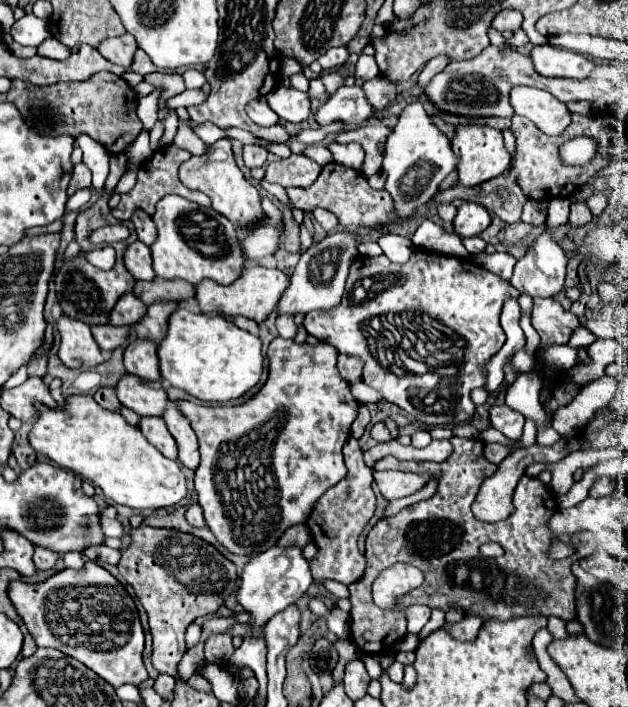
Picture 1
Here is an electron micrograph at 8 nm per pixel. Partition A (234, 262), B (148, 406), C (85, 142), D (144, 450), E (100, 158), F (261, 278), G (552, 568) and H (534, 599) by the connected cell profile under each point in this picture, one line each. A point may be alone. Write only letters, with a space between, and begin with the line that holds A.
A
B
C E
D
F
G H

